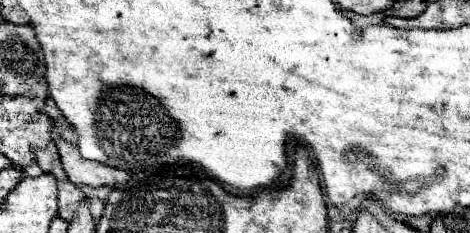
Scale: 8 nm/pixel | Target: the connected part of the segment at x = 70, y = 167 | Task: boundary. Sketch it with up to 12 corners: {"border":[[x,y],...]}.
{"border":[[64,139],[60,161],[76,187],[116,187],[112,167],[84,159]]}

